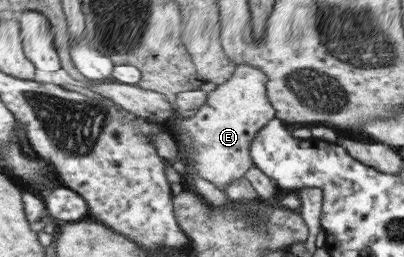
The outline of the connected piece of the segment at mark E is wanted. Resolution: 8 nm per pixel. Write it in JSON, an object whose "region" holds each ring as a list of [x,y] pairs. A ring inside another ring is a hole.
{"region":[[[238,64],[233,76],[226,78],[225,82],[219,83],[213,91],[207,92],[206,100],[199,106],[197,112],[192,117],[182,119],[180,122],[179,130],[183,131],[191,142],[191,150],[189,150],[189,144],[184,150],[191,151],[195,173],[217,189],[224,187],[225,190],[233,181],[244,178],[245,171],[253,165],[250,154],[253,137],[258,136],[261,129],[265,128],[265,125],[276,116],[276,111],[268,101],[268,94],[264,88],[266,80],[267,77],[261,70],[251,65]]]}

